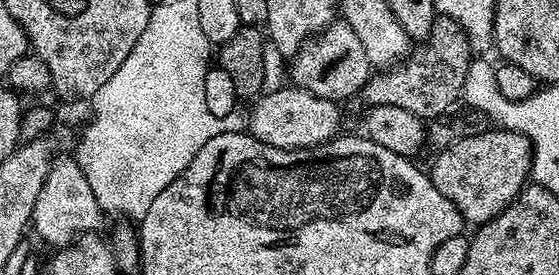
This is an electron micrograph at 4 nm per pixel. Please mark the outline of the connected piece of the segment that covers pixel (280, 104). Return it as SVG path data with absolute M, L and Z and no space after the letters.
M298 86L290 87L279 88L271 93L268 91L250 105L250 135L278 148L316 148L319 144L325 144L340 135L340 105L336 101L323 100L320 96L315 96L309 90Z

